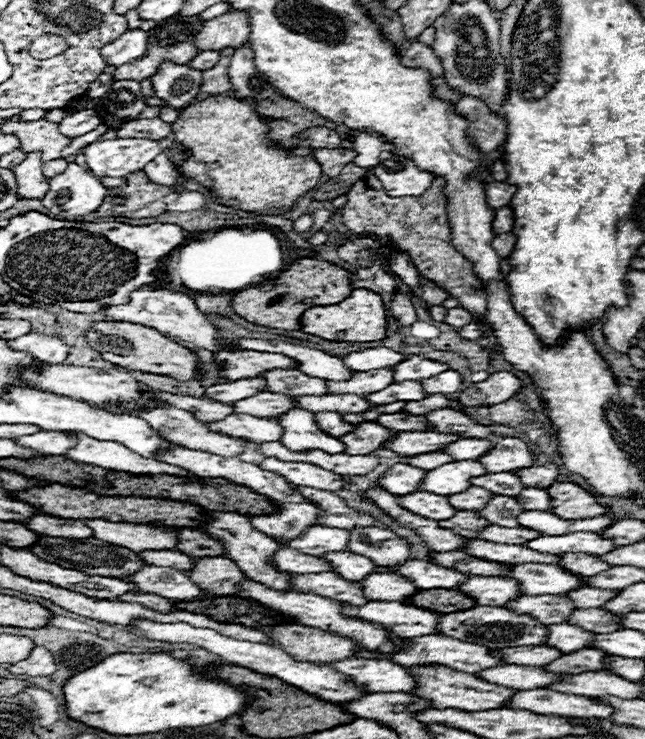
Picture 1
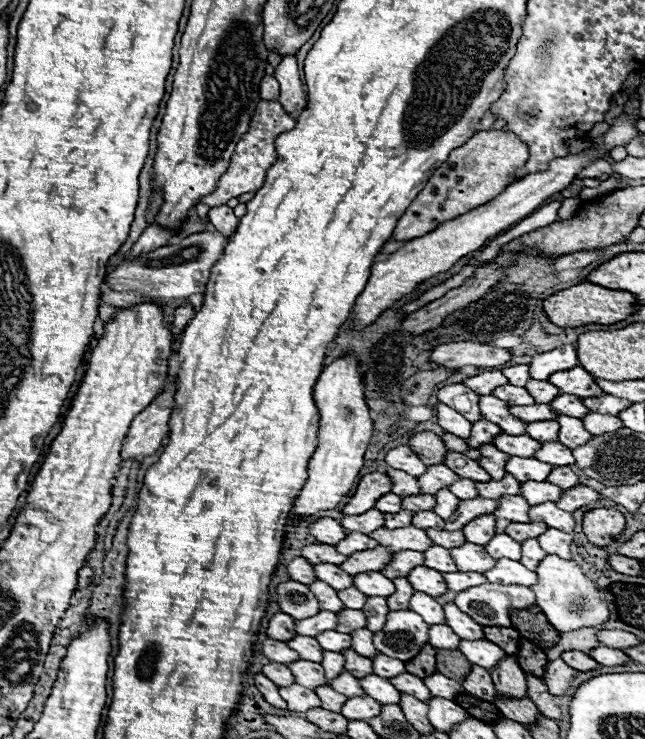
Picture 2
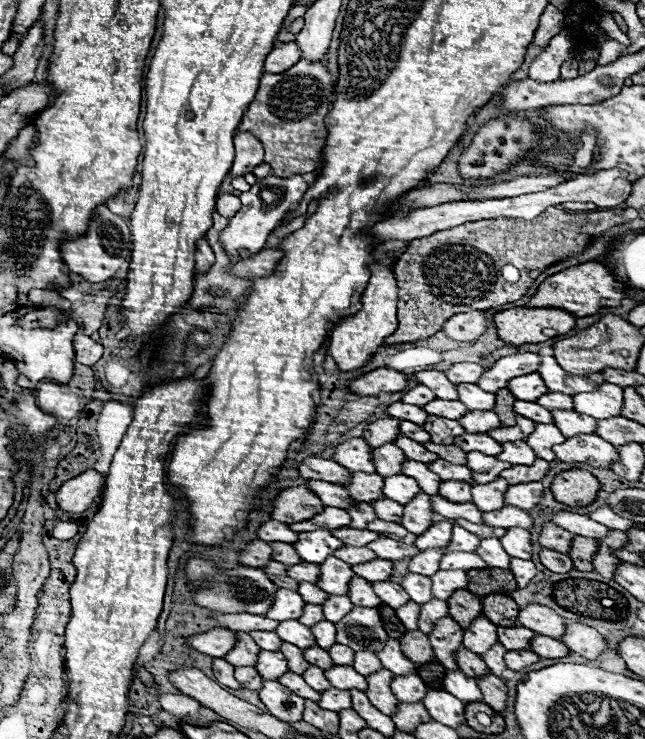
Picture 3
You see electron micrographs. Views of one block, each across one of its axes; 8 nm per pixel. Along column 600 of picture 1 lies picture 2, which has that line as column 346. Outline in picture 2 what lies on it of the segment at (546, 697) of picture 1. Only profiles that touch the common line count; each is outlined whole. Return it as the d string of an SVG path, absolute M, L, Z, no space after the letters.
M370 696L350 698L342 706L342 714L348 720L368 720L368 718L374 718L376 714L380 714L380 704L374 698L370 698Z

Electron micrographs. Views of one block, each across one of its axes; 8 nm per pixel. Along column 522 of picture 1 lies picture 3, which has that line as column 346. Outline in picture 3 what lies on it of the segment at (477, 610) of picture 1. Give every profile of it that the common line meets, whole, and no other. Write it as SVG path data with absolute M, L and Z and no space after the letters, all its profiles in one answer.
M354 608L336 624L336 642L350 646L354 652L360 652L360 650L380 652L386 640L388 640L388 634L382 626L382 620L376 608Z

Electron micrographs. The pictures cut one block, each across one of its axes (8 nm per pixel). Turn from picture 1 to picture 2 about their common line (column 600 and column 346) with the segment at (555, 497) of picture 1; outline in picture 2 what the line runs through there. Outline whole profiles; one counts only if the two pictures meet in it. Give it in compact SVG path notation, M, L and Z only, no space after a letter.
M370 472L370 474L362 476L354 496L350 498L350 502L346 504L342 514L344 516L364 514L366 510L374 508L374 504L388 492L392 492L390 476L386 472Z

